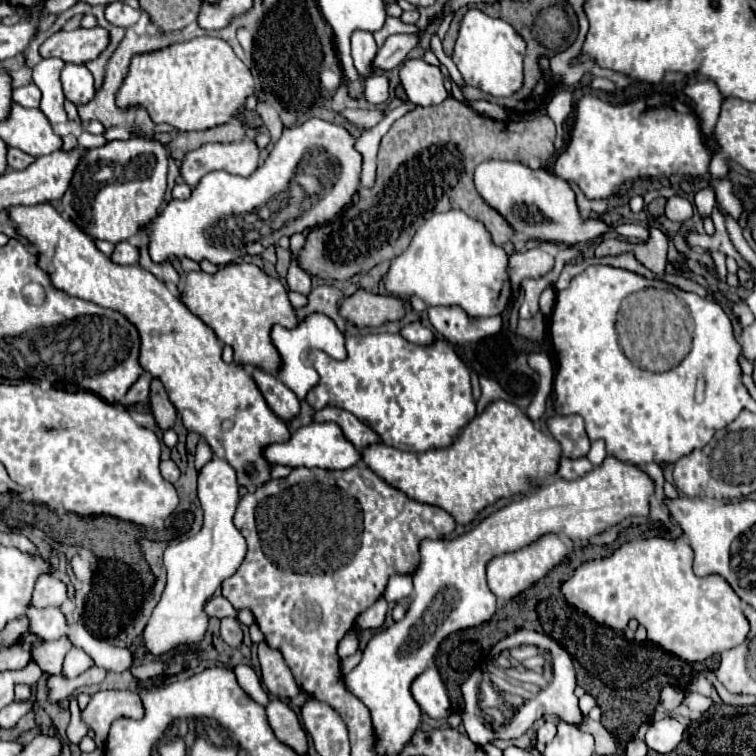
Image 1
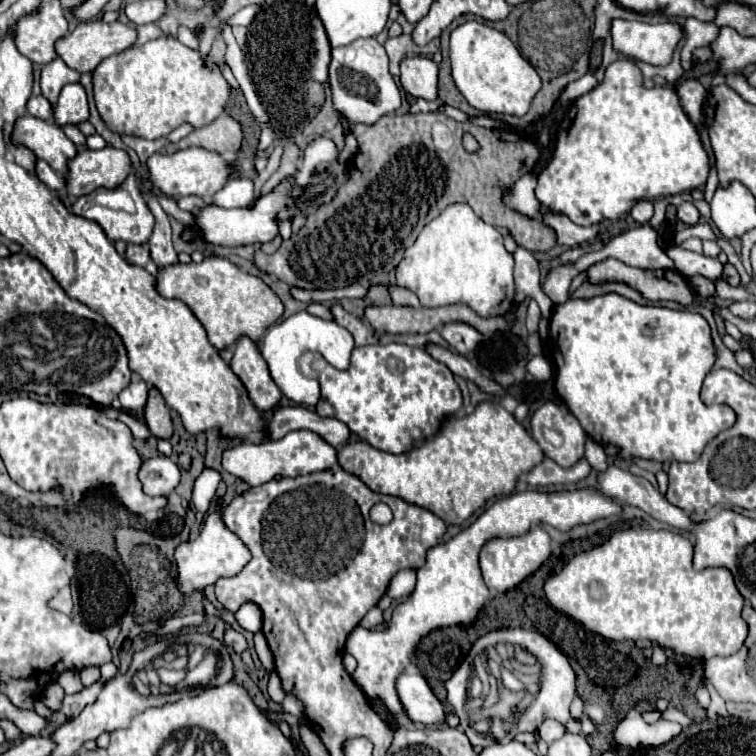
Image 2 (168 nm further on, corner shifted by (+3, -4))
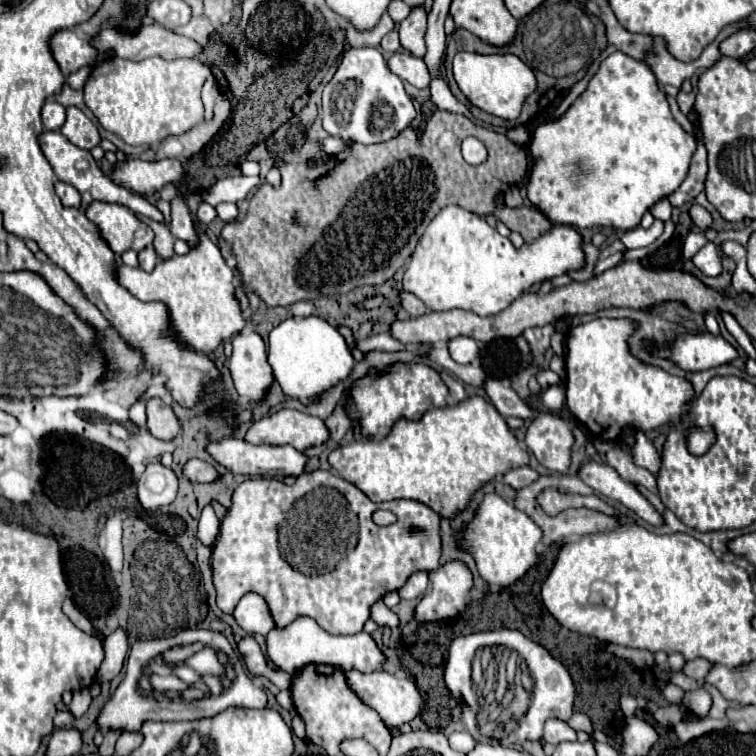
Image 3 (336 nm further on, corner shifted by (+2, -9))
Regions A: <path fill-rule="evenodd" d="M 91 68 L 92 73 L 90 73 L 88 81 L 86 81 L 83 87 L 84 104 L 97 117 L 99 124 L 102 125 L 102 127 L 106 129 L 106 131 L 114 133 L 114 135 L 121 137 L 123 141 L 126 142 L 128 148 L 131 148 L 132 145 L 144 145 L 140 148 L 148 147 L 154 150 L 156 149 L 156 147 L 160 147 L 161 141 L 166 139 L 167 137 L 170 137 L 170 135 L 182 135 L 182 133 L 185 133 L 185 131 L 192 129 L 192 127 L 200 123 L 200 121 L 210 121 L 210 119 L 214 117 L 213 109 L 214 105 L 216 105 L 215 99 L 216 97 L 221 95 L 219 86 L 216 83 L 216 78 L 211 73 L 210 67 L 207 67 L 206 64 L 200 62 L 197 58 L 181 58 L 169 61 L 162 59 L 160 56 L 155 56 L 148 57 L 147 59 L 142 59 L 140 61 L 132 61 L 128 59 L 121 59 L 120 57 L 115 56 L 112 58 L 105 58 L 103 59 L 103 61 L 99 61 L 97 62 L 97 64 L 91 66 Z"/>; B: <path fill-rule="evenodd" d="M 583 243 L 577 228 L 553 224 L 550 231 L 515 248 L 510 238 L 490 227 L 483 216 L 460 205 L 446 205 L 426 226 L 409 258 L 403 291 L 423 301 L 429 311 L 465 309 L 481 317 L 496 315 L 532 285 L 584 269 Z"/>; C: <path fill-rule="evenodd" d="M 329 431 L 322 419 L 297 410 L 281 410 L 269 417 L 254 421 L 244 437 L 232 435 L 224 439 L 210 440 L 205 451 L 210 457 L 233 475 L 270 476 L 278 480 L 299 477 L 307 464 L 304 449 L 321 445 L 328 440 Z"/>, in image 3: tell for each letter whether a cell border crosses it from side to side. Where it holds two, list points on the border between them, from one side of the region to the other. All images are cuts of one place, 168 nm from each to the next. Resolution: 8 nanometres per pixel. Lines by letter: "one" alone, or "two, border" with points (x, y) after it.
A: two, border (211, 73), (203, 82), (199, 92), (204, 109), (203, 119)
B: one
C: two, border (243, 437), (253, 444), (291, 444), (303, 452)

